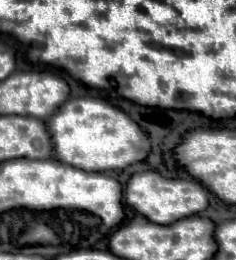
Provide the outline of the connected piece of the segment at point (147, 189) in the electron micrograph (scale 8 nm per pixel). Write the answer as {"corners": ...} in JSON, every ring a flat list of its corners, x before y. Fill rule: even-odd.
{"corners":[[144,171,130,177,126,185,126,203,152,223,170,225,178,219,204,211,208,207,208,191,194,179,168,179,156,171]]}

